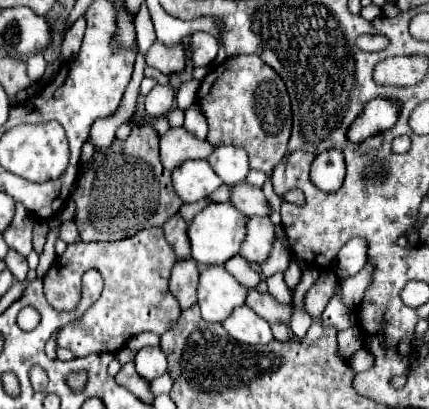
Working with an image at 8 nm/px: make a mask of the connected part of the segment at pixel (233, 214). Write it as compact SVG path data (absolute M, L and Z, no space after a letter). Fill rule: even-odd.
M209 203L203 207L187 229L193 259L201 265L223 265L229 257L239 253L239 245L245 237L245 223L247 217L243 217L243 213L239 213L231 203Z

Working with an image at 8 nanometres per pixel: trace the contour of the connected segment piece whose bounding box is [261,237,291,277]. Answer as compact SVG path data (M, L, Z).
M275 237L275 245L273 245L267 261L263 261L263 265L261 265L263 275L269 277L269 275L273 275L273 273L277 273L277 271L283 273L283 271L287 269L287 265L289 265L289 257L291 257L291 253L285 249L283 239Z

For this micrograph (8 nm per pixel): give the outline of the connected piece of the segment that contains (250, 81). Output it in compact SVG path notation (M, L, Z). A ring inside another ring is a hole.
M259 55L229 57L207 73L207 77L211 79L207 93L205 79L197 93L197 105L209 123L207 141L211 145L243 147L249 155L251 169L271 175L273 167L285 157L291 135L291 105L285 83Z

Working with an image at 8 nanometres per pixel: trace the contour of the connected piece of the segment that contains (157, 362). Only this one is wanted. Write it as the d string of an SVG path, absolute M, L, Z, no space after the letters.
M145 347L145 349L137 351L137 355L135 355L135 367L137 367L137 373L145 381L161 377L167 371L165 353L159 347Z

